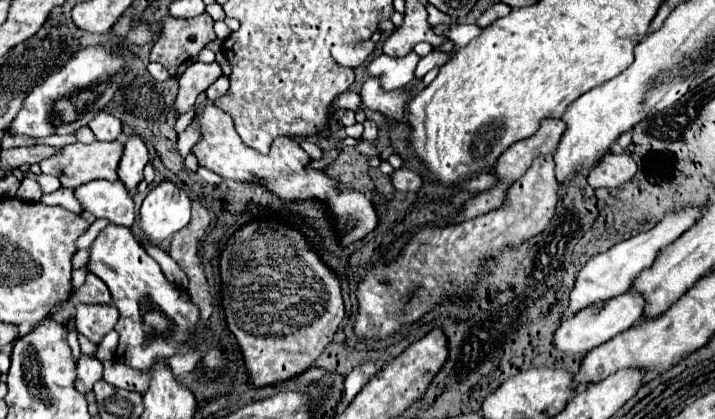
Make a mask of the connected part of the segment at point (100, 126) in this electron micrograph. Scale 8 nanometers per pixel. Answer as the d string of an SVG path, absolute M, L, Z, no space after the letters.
M105 111L97 113L97 117L93 121L89 121L89 127L99 141L115 141L123 131L121 121Z

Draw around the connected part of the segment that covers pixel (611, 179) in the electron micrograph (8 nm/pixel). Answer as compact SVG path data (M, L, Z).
M631 153L621 155L605 155L597 167L593 167L587 175L587 181L593 189L599 187L619 187L629 181L637 173L637 163L633 161Z

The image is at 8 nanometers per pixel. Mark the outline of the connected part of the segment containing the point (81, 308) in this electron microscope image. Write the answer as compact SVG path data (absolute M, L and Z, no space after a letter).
M77 305L77 329L95 345L115 327L119 311L115 305Z

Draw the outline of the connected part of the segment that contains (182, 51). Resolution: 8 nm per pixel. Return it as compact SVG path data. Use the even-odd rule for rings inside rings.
M203 13L193 19L163 17L161 35L151 49L151 61L159 61L171 75L181 75L191 63L197 61L199 51L215 37L211 15Z

